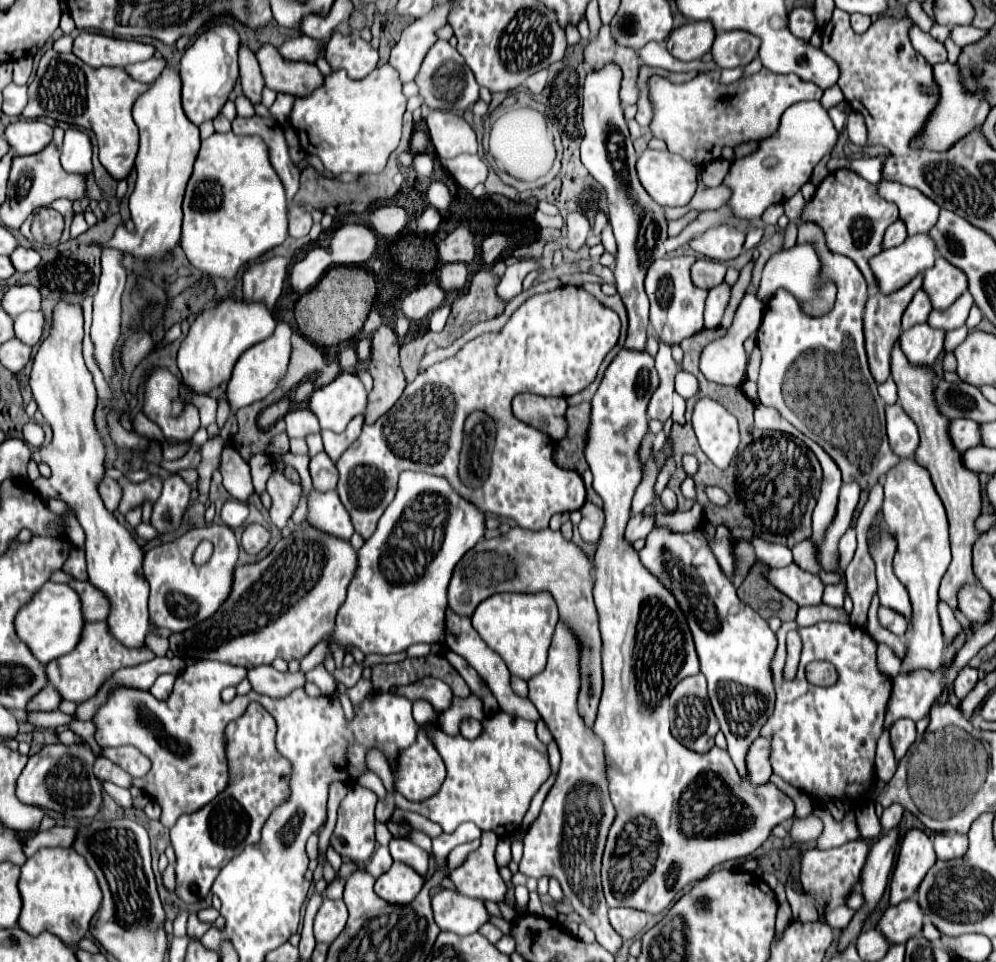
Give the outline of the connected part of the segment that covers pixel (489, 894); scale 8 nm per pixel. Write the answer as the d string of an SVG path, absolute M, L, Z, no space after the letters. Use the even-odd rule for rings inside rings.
M485 831L481 835L481 847L473 851L461 867L449 873L449 879L453 881L459 893L467 897L487 899L493 903L505 901L507 885L501 879L493 857L497 841L499 839L493 831Z

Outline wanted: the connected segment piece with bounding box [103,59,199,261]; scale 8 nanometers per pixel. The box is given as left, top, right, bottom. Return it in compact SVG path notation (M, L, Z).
M165 59L165 69L155 79L155 83L151 83L151 87L145 93L141 93L139 99L135 101L133 119L139 127L139 137L141 137L141 145L139 145L139 153L135 161L137 183L129 197L129 209L131 209L131 217L135 223L135 233L129 233L127 229L119 229L115 231L111 241L107 241L103 247L119 247L121 251L129 251L137 259L143 259L143 261L161 259L169 255L173 247L179 243L183 219L183 193L193 173L193 163L199 153L199 129L187 119L181 107L181 77L179 77L179 71L167 59Z

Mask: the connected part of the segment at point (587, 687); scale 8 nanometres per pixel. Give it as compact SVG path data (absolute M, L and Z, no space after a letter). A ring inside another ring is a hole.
M513 527L507 535L499 535L489 541L479 541L463 559L457 563L453 579L449 583L449 605L461 615L473 615L475 607L487 597L505 591L515 593L539 593L549 591L559 607L559 617L573 631L579 641L579 715L585 725L591 727L597 715L597 705L601 697L601 635L599 635L599 617L593 603L593 575L591 559L573 543L563 539L559 531L527 531ZM499 581L499 589L497 589Z

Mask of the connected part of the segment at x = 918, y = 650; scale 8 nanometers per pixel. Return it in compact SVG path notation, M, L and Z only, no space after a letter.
M903 459L899 467L893 467L887 473L885 481L885 503L883 515L887 519L887 527L891 527L891 535L897 539L897 553L893 559L893 573L907 587L913 615L911 625L905 633L905 657L901 661L901 673L927 669L937 671L943 663L943 635L941 623L937 615L937 589L943 573L947 571L947 563L951 561L949 551L949 535L947 535L947 517L939 495L931 483L931 477L923 467L915 467L911 459Z

